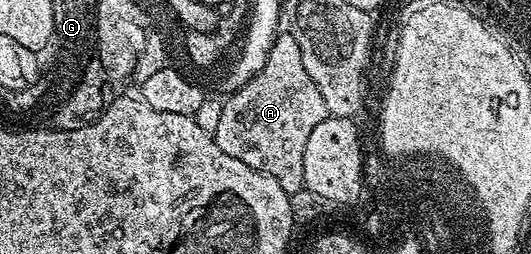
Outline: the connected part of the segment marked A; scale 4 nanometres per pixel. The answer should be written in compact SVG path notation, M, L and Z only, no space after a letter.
M280 29L276 32L275 43L269 49L266 63L244 87L231 92L224 99L222 121L218 121L215 133L216 144L222 153L230 153L242 165L254 169L263 175L269 175L284 192L290 196L305 190L306 181L306 145L310 141L310 133L322 121L329 118L326 100L322 97L322 89L314 83L314 77L306 71L302 61L302 49L298 49L298 41L292 36L291 30Z

